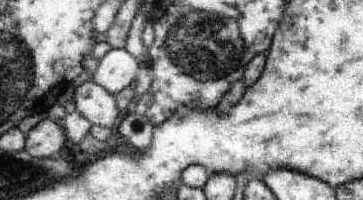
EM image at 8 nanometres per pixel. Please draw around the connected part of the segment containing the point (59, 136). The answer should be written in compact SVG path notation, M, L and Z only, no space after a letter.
M46 118L29 131L26 150L35 158L52 158L65 147L67 139L64 129Z

